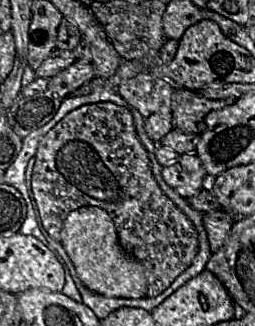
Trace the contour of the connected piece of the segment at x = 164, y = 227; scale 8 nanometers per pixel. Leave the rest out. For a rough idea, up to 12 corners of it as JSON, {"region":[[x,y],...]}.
{"region":[[97,102],[44,135],[31,189],[61,243],[95,206],[144,266],[147,298],[197,230],[156,182],[128,109]]}

